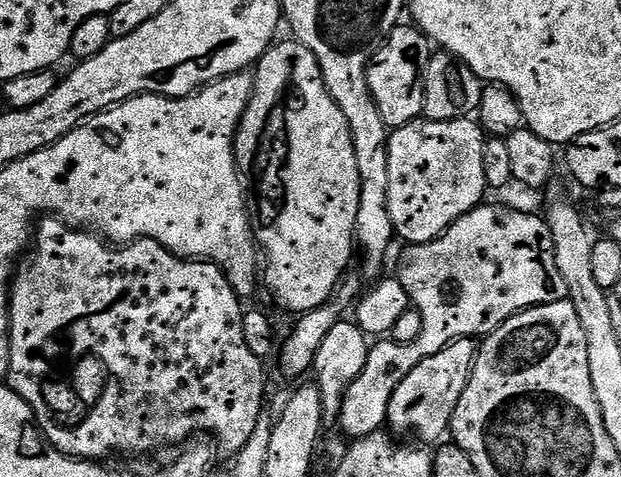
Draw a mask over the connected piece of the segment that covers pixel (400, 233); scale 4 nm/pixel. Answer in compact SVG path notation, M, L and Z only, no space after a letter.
M471 117L459 118L458 120L446 120L445 122L417 120L405 126L397 126L389 133L388 159L390 160L390 196L388 197L388 207L390 208L392 229L395 237L399 239L399 241L401 238L401 243L414 246L426 244L430 240L442 236L442 232L446 232L450 224L454 224L462 216L466 216L466 212L470 212L475 206L479 206L485 201L484 192L486 193L486 185L483 176L483 150L485 141L486 135L484 133L484 127L480 125L479 121L473 120Z

